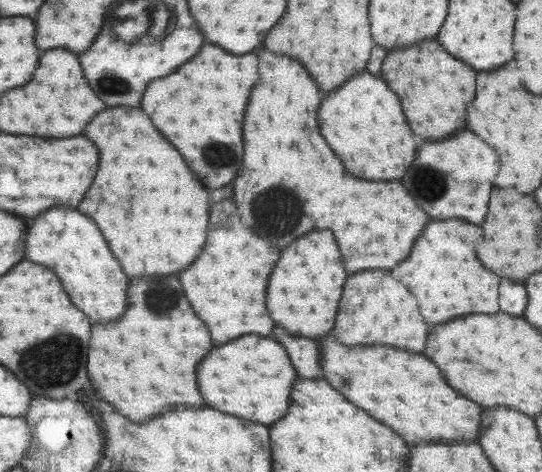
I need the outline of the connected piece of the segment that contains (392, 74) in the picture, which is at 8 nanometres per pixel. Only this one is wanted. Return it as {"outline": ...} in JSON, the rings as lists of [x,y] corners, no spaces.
{"outline":[[[435,38],[422,40],[411,48],[389,52],[381,66],[383,80],[393,92],[403,96],[403,108],[407,108],[411,128],[415,128],[415,134],[425,140],[443,140],[465,128],[465,106],[475,98],[477,92],[475,74],[477,72],[465,62],[447,54]]]}

